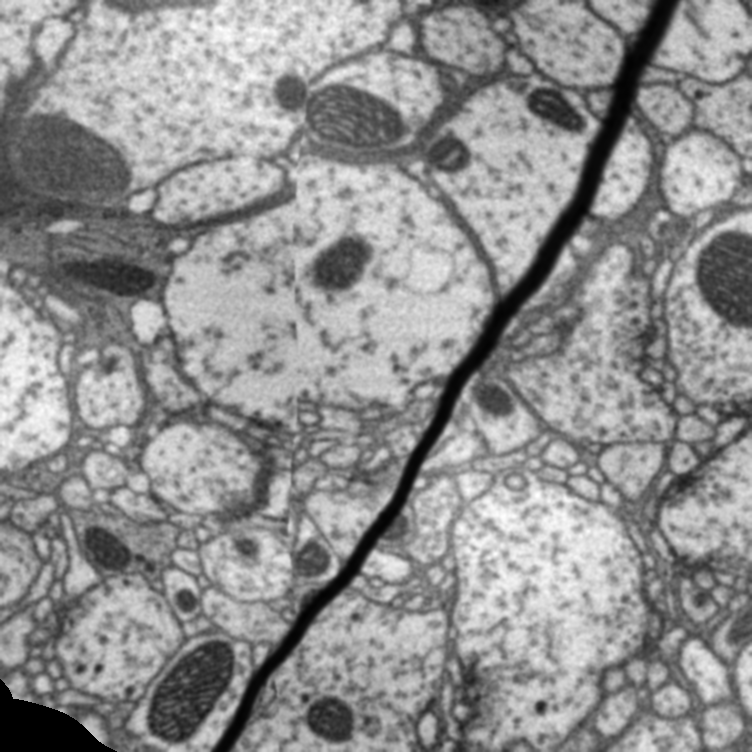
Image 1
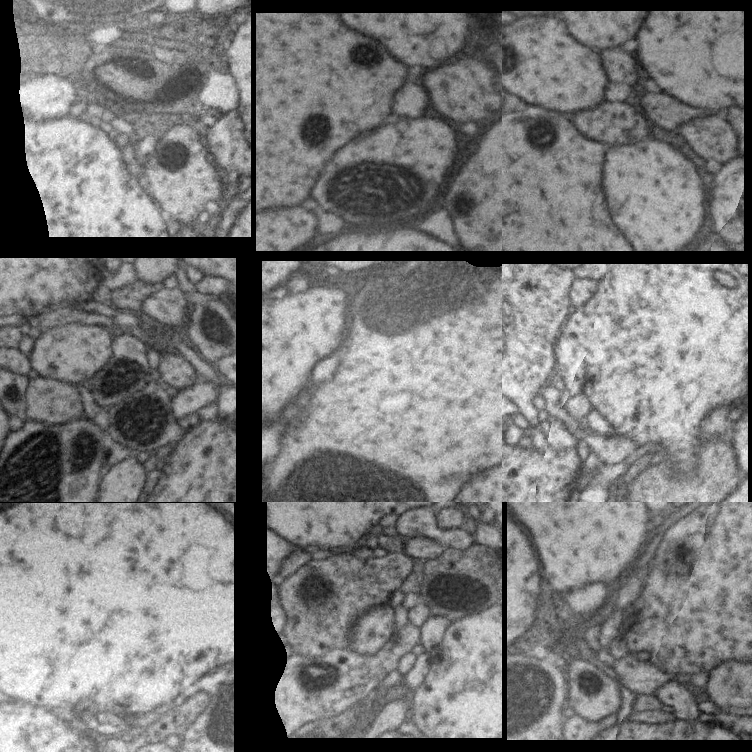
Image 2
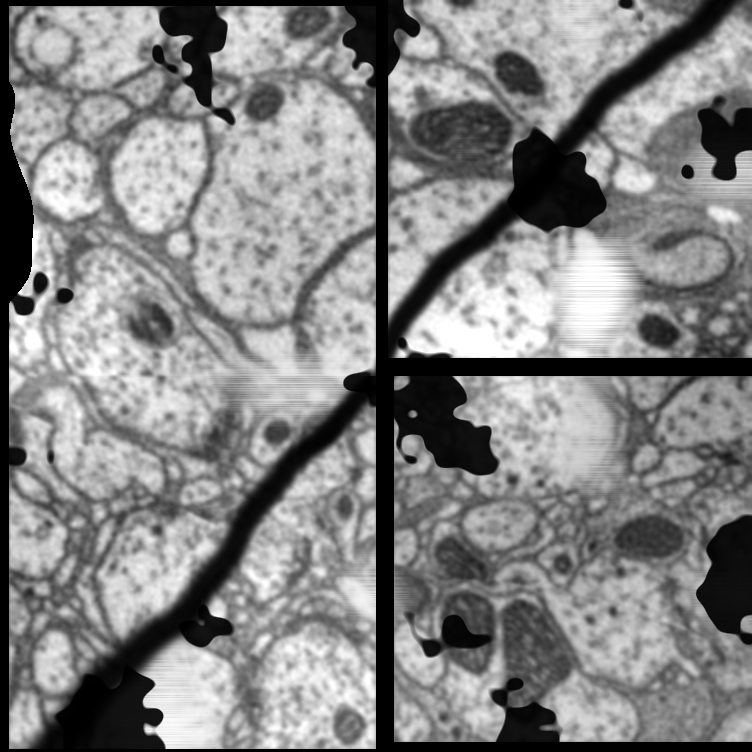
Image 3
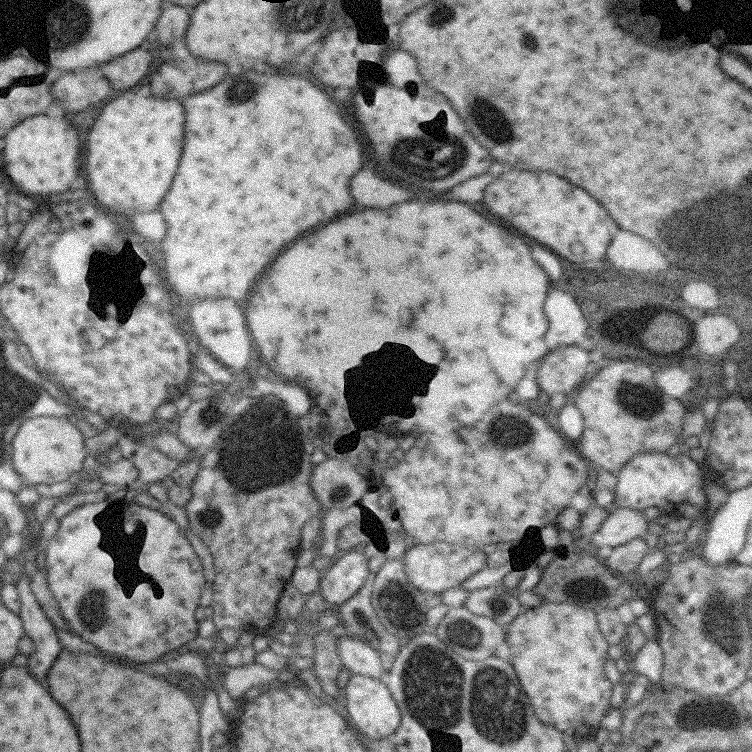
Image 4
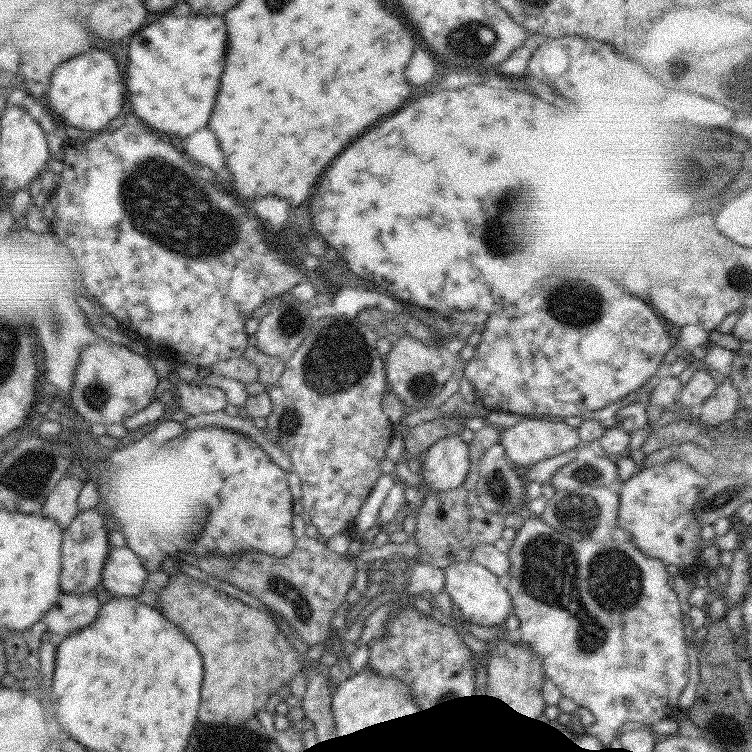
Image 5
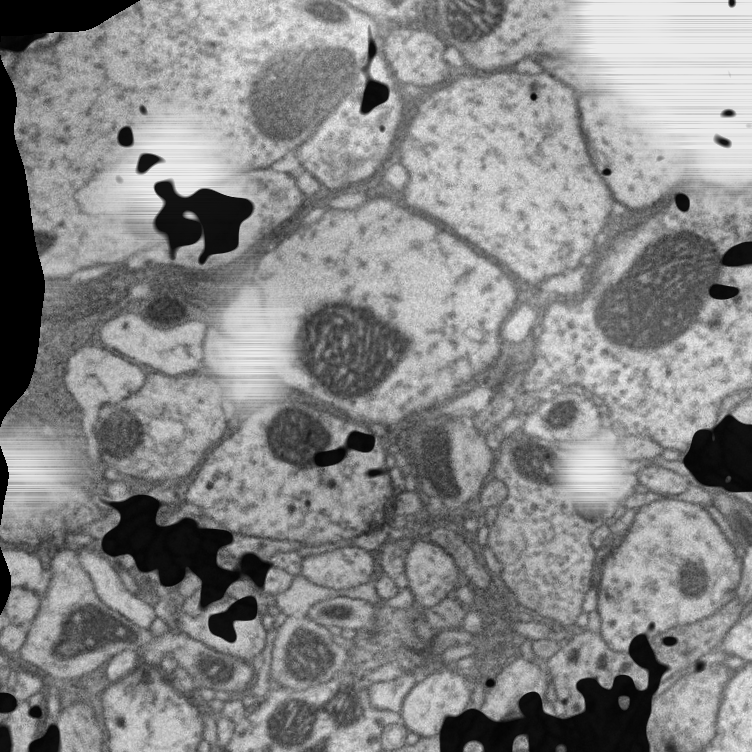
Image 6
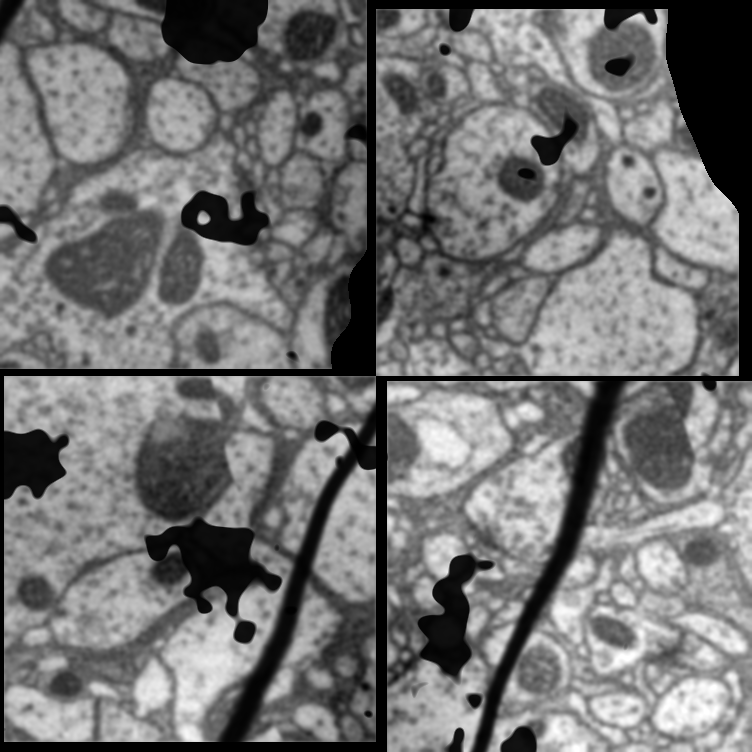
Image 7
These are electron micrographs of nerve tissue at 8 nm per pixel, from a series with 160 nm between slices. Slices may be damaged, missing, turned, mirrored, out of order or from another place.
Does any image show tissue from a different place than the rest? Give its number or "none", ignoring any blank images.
none

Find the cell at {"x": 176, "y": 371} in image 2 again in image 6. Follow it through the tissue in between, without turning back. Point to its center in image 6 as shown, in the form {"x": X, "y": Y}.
{"x": 432, "y": 574}

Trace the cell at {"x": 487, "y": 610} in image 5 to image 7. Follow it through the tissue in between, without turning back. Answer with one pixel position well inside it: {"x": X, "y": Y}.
{"x": 690, "y": 709}

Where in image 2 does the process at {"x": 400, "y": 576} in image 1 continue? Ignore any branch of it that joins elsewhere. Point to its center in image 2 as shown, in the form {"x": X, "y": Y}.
{"x": 188, "y": 401}

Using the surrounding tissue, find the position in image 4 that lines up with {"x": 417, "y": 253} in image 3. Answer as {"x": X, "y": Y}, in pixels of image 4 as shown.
{"x": 356, "y": 272}

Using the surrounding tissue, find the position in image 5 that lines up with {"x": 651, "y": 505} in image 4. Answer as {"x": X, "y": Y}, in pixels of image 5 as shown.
{"x": 732, "y": 357}

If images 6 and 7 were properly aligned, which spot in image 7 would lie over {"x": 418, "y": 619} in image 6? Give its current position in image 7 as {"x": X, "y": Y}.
{"x": 656, "y": 631}

